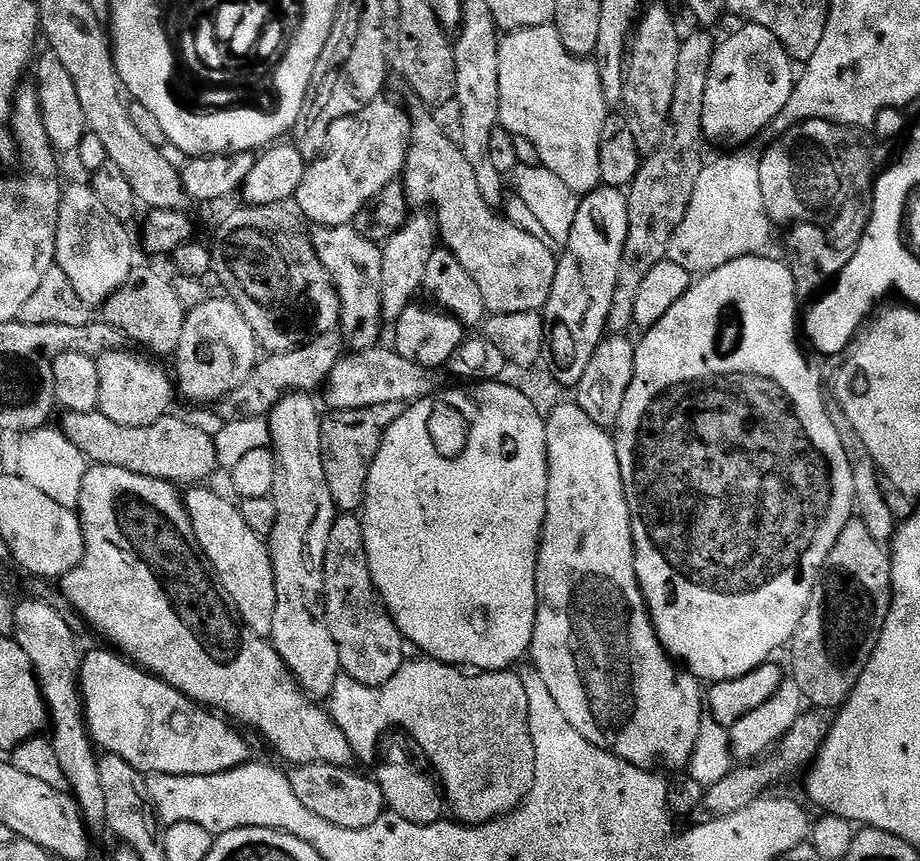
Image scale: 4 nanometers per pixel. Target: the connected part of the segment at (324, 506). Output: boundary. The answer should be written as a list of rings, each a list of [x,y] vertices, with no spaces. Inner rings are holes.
[[[289,392],[274,405],[268,413],[268,435],[270,451],[276,457],[276,477],[271,499],[276,504],[276,521],[270,537],[272,569],[276,583],[276,605],[274,606],[274,626],[270,643],[278,655],[284,659],[296,683],[309,697],[324,702],[336,688],[336,679],[341,679],[342,669],[338,646],[330,638],[330,630],[324,623],[324,559],[326,542],[334,526],[338,509],[326,482],[326,470],[322,470],[322,434],[320,421],[322,412],[316,409],[313,397],[306,392]]]

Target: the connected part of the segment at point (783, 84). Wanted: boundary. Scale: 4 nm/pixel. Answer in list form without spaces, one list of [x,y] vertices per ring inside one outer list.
[[[751,22],[745,23],[744,28],[740,28],[737,30],[733,36],[728,36],[723,41],[722,39],[717,43],[716,53],[714,54],[714,58],[712,59],[712,75],[713,77],[719,78],[723,72],[744,72],[744,76],[732,76],[728,81],[724,84],[724,92],[716,92],[713,91],[711,95],[709,95],[708,102],[704,106],[704,135],[707,137],[709,141],[712,140],[746,140],[742,142],[751,141],[753,138],[756,138],[761,131],[765,128],[765,125],[770,123],[774,117],[776,117],[779,112],[784,109],[786,106],[786,102],[790,102],[790,94],[792,93],[794,87],[794,72],[792,76],[792,67],[794,67],[794,61],[791,56],[788,55],[787,50],[782,46],[782,42],[774,35],[770,30],[766,30],[762,26],[758,26],[757,24],[753,24]]]

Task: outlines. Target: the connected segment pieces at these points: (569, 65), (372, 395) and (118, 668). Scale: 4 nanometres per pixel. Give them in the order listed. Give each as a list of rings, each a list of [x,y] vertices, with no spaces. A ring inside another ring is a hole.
[[[552,24],[520,28],[501,39],[498,50],[499,127],[514,136],[526,138],[538,150],[541,165],[558,176],[577,194],[593,192],[601,187],[600,139],[604,123],[610,115],[609,101],[604,98],[600,66],[583,56],[571,56],[560,32]]]
[[[391,347],[368,348],[365,352],[356,352],[341,356],[330,370],[328,380],[322,387],[324,400],[329,409],[345,412],[358,410],[366,406],[382,406],[382,402],[398,402],[405,406],[445,387],[443,371],[433,371],[423,364],[415,364],[410,358],[399,356]]]
[[[85,651],[80,666],[83,715],[86,717],[87,731],[97,749],[130,762],[130,766],[145,774],[213,776],[249,763],[248,744],[231,728],[233,725],[227,719],[189,700],[184,693],[171,688],[163,680],[157,680],[123,655],[112,652]]]

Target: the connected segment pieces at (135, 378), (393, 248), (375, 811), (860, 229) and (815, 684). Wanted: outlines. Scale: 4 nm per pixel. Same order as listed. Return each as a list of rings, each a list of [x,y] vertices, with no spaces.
[[[129,350],[118,352],[104,352],[96,357],[98,366],[98,394],[100,395],[100,407],[98,409],[110,422],[118,422],[118,426],[150,426],[158,422],[162,417],[169,415],[172,404],[172,392],[174,396],[174,380],[155,364],[155,359],[147,360],[144,356],[135,356]]]
[[[418,210],[414,213],[411,213],[408,217],[407,223],[404,224],[402,230],[398,231],[397,234],[392,235],[388,241],[385,241],[383,246],[381,247],[382,252],[382,306],[380,307],[383,319],[388,322],[395,322],[396,319],[401,316],[402,313],[408,309],[409,306],[417,299],[416,295],[421,295],[423,286],[424,286],[424,279],[426,278],[426,266],[430,262],[431,255],[436,251],[438,247],[438,226],[433,218],[433,215],[426,210]]]
[[[297,764],[291,771],[287,778],[294,794],[298,794],[298,802],[308,810],[314,810],[318,818],[334,822],[334,826],[362,830],[366,826],[374,826],[386,811],[382,790],[371,775],[363,776],[360,772],[352,772],[351,767],[339,768],[329,764]]]
[[[855,198],[845,201],[841,205],[840,211],[836,214],[831,223],[831,238],[825,231],[826,228],[821,225],[809,224],[801,222],[793,225],[790,229],[790,236],[786,240],[786,248],[790,258],[788,258],[789,268],[792,269],[792,277],[795,279],[795,290],[797,297],[801,300],[811,301],[816,295],[821,293],[821,290],[832,281],[846,268],[846,266],[853,260],[856,253],[857,246],[860,244],[864,232],[868,226],[868,220],[871,216],[871,207],[864,201],[855,200]]]
[[[859,518],[849,520],[834,550],[830,550],[828,563],[814,586],[810,606],[790,641],[790,676],[801,687],[803,699],[816,710],[836,710],[847,700],[862,670],[874,654],[874,646],[878,642],[880,631],[886,622],[886,614],[892,605],[892,558],[889,549],[885,545],[883,548],[872,534],[873,529],[864,526]]]

